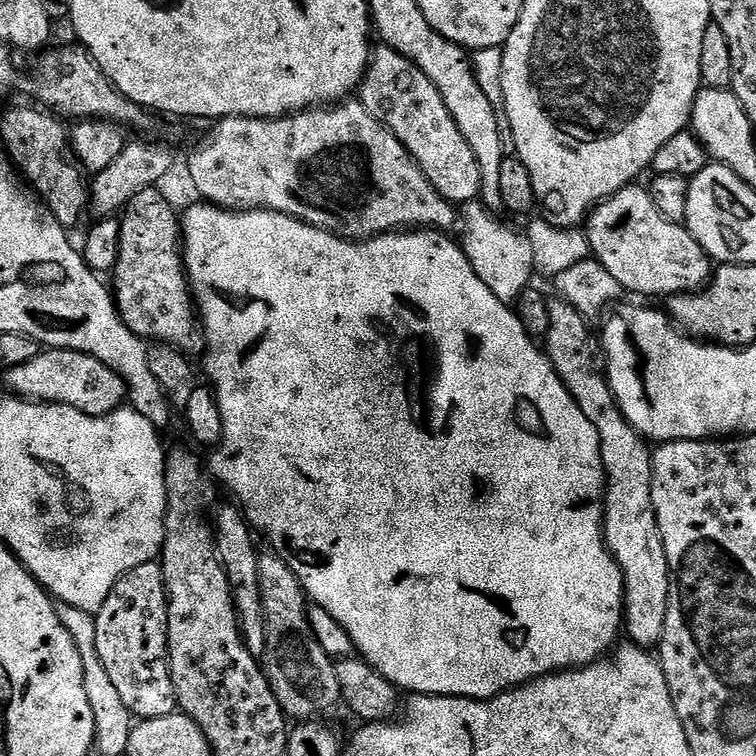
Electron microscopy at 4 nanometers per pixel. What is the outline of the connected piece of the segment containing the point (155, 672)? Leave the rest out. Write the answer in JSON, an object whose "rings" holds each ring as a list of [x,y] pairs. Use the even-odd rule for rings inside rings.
{"rings":[[[159,563],[134,566],[110,590],[106,602],[95,613],[98,630],[98,658],[110,673],[110,679],[122,698],[122,706],[140,720],[162,718],[177,711],[174,682],[168,665],[168,595],[164,589],[164,570]]]}

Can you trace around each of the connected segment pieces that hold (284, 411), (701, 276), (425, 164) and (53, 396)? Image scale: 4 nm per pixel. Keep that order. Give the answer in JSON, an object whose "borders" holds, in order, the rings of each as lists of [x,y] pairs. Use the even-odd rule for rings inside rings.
{"borders":[[[[196,202],[196,203],[200,203],[200,204],[196,204],[196,205],[194,205],[194,206],[193,206],[193,208],[192,208],[192,209],[190,209],[190,210],[189,210],[189,212],[188,212],[188,213],[186,213],[186,214],[185,214],[185,213],[183,213],[183,216],[182,216],[182,255],[183,255],[183,257],[184,257],[184,270],[185,270],[185,273],[186,273],[186,275],[187,275],[187,278],[188,278],[188,283],[189,283],[189,285],[190,285],[190,287],[191,287],[191,290],[192,290],[192,298],[193,298],[193,301],[194,301],[194,303],[195,303],[195,305],[196,305],[196,310],[197,310],[197,313],[198,313],[198,320],[199,320],[199,323],[200,323],[200,324],[201,324],[201,325],[202,325],[202,331],[203,331],[203,333],[204,333],[204,342],[205,342],[205,345],[206,345],[206,355],[205,355],[205,356],[204,356],[204,357],[203,357],[203,360],[204,360],[204,359],[205,359],[205,360],[204,360],[204,368],[205,368],[205,370],[206,370],[206,371],[208,371],[208,376],[209,376],[209,378],[210,378],[210,379],[212,379],[212,381],[210,381],[210,387],[211,387],[211,389],[212,389],[212,391],[213,391],[213,392],[215,392],[215,394],[216,394],[216,401],[217,401],[217,402],[218,402],[218,410],[219,410],[219,411],[220,411],[220,413],[221,413],[221,414],[222,414],[222,438],[221,438],[221,439],[220,439],[220,442],[219,442],[219,445],[218,445],[218,451],[220,451],[220,453],[218,453],[218,454],[217,454],[217,456],[216,456],[216,457],[214,457],[214,458],[213,458],[213,460],[212,460],[212,468],[211,468],[211,464],[210,464],[210,470],[211,470],[211,473],[212,473],[212,474],[213,474],[213,475],[214,475],[214,476],[215,476],[215,477],[216,477],[216,478],[217,478],[217,479],[218,479],[218,480],[219,480],[219,478],[220,478],[220,479],[222,479],[222,480],[228,480],[228,484],[229,484],[229,486],[230,486],[230,487],[232,487],[232,488],[236,488],[236,496],[237,496],[237,498],[238,498],[238,499],[240,499],[240,501],[238,501],[238,504],[239,504],[239,507],[240,507],[240,508],[241,508],[241,509],[242,509],[242,511],[243,511],[243,513],[244,513],[244,516],[245,516],[245,517],[246,517],[246,519],[247,519],[247,520],[248,520],[248,522],[249,522],[249,525],[251,525],[251,527],[252,527],[252,528],[253,528],[253,529],[255,529],[255,531],[256,531],[256,532],[257,532],[257,533],[259,533],[259,535],[260,535],[260,532],[261,532],[261,534],[262,534],[262,535],[264,535],[264,536],[265,536],[265,538],[266,538],[266,539],[268,539],[268,540],[269,540],[269,542],[270,542],[270,543],[272,543],[272,548],[271,548],[271,551],[272,551],[272,552],[273,552],[273,553],[275,553],[275,555],[277,555],[277,556],[281,556],[281,558],[283,558],[283,559],[284,559],[284,560],[285,560],[285,561],[286,561],[286,563],[288,563],[288,565],[289,565],[289,566],[290,566],[290,570],[291,570],[291,571],[292,571],[292,573],[293,573],[293,574],[295,574],[295,576],[297,576],[297,577],[298,577],[298,579],[299,579],[299,580],[300,580],[300,585],[301,585],[301,586],[303,586],[303,588],[304,588],[304,594],[305,594],[305,596],[307,596],[307,597],[308,597],[308,599],[309,599],[309,601],[311,601],[311,603],[312,603],[312,604],[317,604],[317,605],[318,605],[318,606],[322,606],[322,610],[327,610],[327,612],[329,612],[329,613],[330,613],[330,615],[331,615],[331,616],[332,616],[332,617],[333,617],[333,618],[334,618],[334,619],[336,619],[336,621],[338,621],[338,626],[342,626],[342,630],[346,630],[346,634],[350,634],[350,638],[351,638],[351,639],[352,639],[352,647],[353,647],[353,649],[355,649],[355,651],[356,651],[356,652],[357,652],[357,653],[359,653],[359,655],[360,655],[360,656],[361,656],[361,657],[362,657],[362,658],[363,658],[363,659],[364,659],[364,660],[365,660],[365,662],[367,662],[367,664],[368,664],[368,665],[369,665],[369,666],[370,666],[370,667],[372,667],[372,668],[373,668],[373,669],[374,669],[374,670],[378,670],[378,674],[382,674],[382,675],[383,675],[383,676],[385,676],[385,677],[386,677],[386,679],[387,679],[387,680],[389,680],[389,681],[390,681],[390,683],[392,683],[392,684],[394,684],[394,685],[396,685],[396,687],[397,687],[397,688],[399,688],[399,689],[401,689],[401,690],[403,690],[403,691],[404,691],[404,692],[405,692],[405,693],[408,693],[408,694],[419,694],[419,695],[421,695],[421,696],[465,696],[465,697],[466,697],[466,698],[470,698],[470,699],[471,699],[471,700],[489,700],[489,699],[490,699],[490,698],[494,698],[494,697],[495,697],[495,696],[500,696],[500,695],[502,695],[502,694],[503,694],[503,692],[508,692],[508,691],[510,691],[510,690],[511,690],[511,689],[512,689],[512,688],[519,688],[519,687],[520,687],[520,685],[522,685],[522,684],[529,684],[529,683],[530,683],[530,681],[531,681],[531,680],[537,680],[537,678],[539,678],[539,677],[540,677],[540,676],[551,676],[551,675],[552,675],[552,673],[553,673],[553,672],[562,672],[562,671],[565,671],[565,670],[571,670],[571,669],[574,669],[574,668],[585,668],[585,667],[586,667],[586,666],[587,666],[587,664],[594,664],[594,663],[596,663],[596,661],[597,661],[597,660],[599,660],[599,659],[601,659],[601,658],[603,658],[603,657],[605,657],[605,656],[607,656],[607,655],[609,655],[609,653],[611,653],[611,652],[612,652],[612,651],[613,651],[613,648],[614,648],[614,645],[615,645],[615,644],[616,644],[616,643],[617,643],[617,640],[616,640],[616,635],[618,635],[618,634],[619,634],[619,632],[620,632],[620,635],[621,635],[621,632],[622,632],[622,629],[623,629],[623,628],[624,628],[624,627],[625,627],[625,623],[624,623],[624,575],[623,575],[623,574],[621,574],[621,572],[620,572],[620,567],[618,567],[618,565],[617,565],[617,564],[616,564],[616,559],[614,559],[614,557],[613,557],[613,556],[612,556],[612,553],[611,553],[611,552],[609,552],[609,551],[608,551],[608,545],[607,545],[607,544],[605,544],[605,543],[604,543],[604,494],[605,494],[605,491],[606,491],[606,477],[605,477],[605,474],[604,474],[604,463],[603,463],[603,462],[602,462],[602,450],[601,450],[601,449],[600,449],[600,439],[599,439],[599,438],[598,438],[598,430],[597,430],[597,429],[596,429],[596,427],[595,427],[595,426],[594,426],[594,422],[590,422],[590,418],[586,418],[586,414],[582,414],[582,410],[581,410],[581,409],[580,409],[580,407],[579,407],[579,406],[578,406],[578,402],[574,402],[574,398],[573,398],[573,397],[572,397],[572,395],[571,395],[571,394],[570,394],[570,390],[566,390],[566,386],[565,386],[565,385],[564,385],[564,383],[563,383],[563,382],[562,382],[562,378],[561,378],[561,377],[560,377],[560,376],[559,376],[559,374],[558,374],[558,373],[556,373],[556,371],[555,371],[555,370],[554,370],[554,366],[553,366],[553,365],[552,365],[552,363],[550,363],[550,362],[549,362],[549,360],[548,360],[548,358],[547,358],[547,355],[545,355],[545,353],[544,353],[544,352],[543,352],[543,351],[542,351],[542,348],[541,348],[541,345],[540,345],[540,348],[539,348],[539,346],[538,346],[538,345],[536,345],[536,344],[539,344],[539,343],[537,343],[537,341],[536,341],[536,340],[535,340],[535,339],[533,339],[533,337],[531,337],[531,336],[529,336],[529,334],[528,334],[528,331],[526,331],[526,330],[525,330],[525,328],[524,328],[524,327],[523,327],[523,326],[522,326],[522,322],[521,322],[521,321],[520,321],[520,317],[519,317],[519,316],[517,316],[517,315],[516,315],[516,313],[515,313],[515,311],[513,311],[513,309],[512,309],[512,308],[511,308],[511,307],[509,307],[509,305],[508,305],[508,304],[507,304],[507,303],[504,303],[504,302],[502,302],[502,301],[500,301],[500,300],[499,300],[499,299],[498,299],[498,297],[496,297],[496,296],[495,296],[495,294],[494,294],[494,293],[493,293],[493,291],[491,291],[491,290],[490,290],[490,288],[489,288],[489,287],[488,287],[488,286],[486,286],[486,283],[485,283],[485,282],[482,282],[482,280],[481,280],[481,279],[480,279],[480,278],[478,278],[478,276],[477,276],[477,275],[476,275],[476,273],[475,273],[475,272],[474,272],[474,267],[472,267],[472,266],[471,266],[471,264],[470,264],[470,262],[469,262],[469,261],[468,261],[468,260],[467,260],[467,255],[466,255],[466,253],[464,253],[464,249],[463,249],[463,247],[461,247],[461,245],[460,245],[460,244],[459,244],[459,243],[457,243],[457,241],[456,241],[456,244],[455,244],[455,242],[454,242],[454,241],[452,241],[452,240],[451,240],[451,238],[450,238],[450,237],[448,237],[448,236],[451,236],[451,235],[448,235],[448,234],[445,234],[445,233],[444,233],[444,232],[443,232],[443,231],[440,231],[440,230],[397,230],[397,231],[394,231],[394,232],[385,232],[385,233],[384,233],[384,235],[383,235],[383,236],[374,236],[374,237],[372,237],[372,239],[371,239],[371,240],[362,240],[362,241],[359,241],[359,242],[357,242],[357,241],[354,241],[354,240],[344,240],[344,239],[343,239],[343,238],[342,238],[342,237],[340,237],[340,236],[336,236],[336,235],[334,235],[334,233],[332,233],[332,232],[327,232],[327,231],[326,231],[326,230],[322,230],[322,229],[321,229],[321,228],[316,228],[316,227],[315,227],[315,226],[314,226],[314,225],[312,225],[312,224],[308,224],[308,223],[306,223],[306,221],[305,221],[305,220],[299,220],[299,219],[298,219],[298,218],[294,218],[294,217],[293,217],[293,216],[287,216],[287,215],[286,215],[286,214],[282,214],[282,213],[281,213],[281,212],[271,212],[271,211],[270,211],[270,210],[266,210],[266,209],[265,209],[265,208],[249,208],[249,209],[247,209],[247,210],[229,210],[229,209],[227,209],[227,208],[217,208],[217,207],[216,207],[216,205],[215,205],[215,204],[209,204],[209,203],[207,203],[207,202]]],[[[633,182],[612,196],[607,196],[588,213],[586,235],[589,253],[610,272],[625,293],[667,298],[683,292],[700,291],[713,275],[713,261],[704,253],[700,243],[689,234],[684,224],[675,224],[670,222],[670,218],[662,218],[662,213],[658,211],[658,206],[654,206],[654,198],[650,198],[647,187],[639,188],[638,185],[639,183]]],[[[377,47],[359,86],[358,100],[377,122],[386,125],[400,139],[442,198],[454,206],[463,206],[479,197],[482,174],[478,158],[474,158],[470,142],[466,142],[462,130],[458,130],[458,122],[446,110],[438,86],[414,62],[392,48]]],[[[65,348],[42,350],[25,364],[14,364],[7,369],[4,384],[9,393],[29,402],[43,402],[48,406],[63,406],[82,410],[82,414],[108,416],[128,400],[128,385],[110,366],[98,362],[90,354]]]]}

